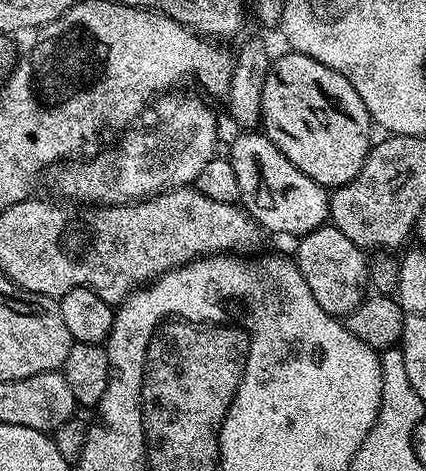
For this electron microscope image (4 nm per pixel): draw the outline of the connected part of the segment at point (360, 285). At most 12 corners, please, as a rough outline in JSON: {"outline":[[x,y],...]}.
{"outline":[[334,225],[298,240],[313,301],[350,315],[369,291],[369,259]]}

